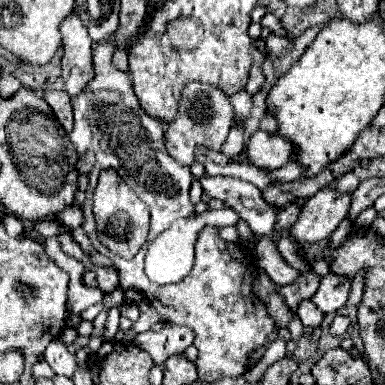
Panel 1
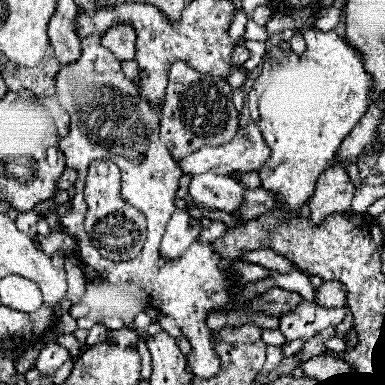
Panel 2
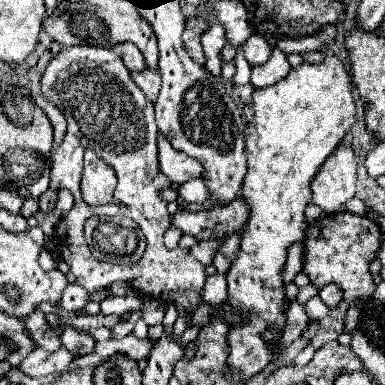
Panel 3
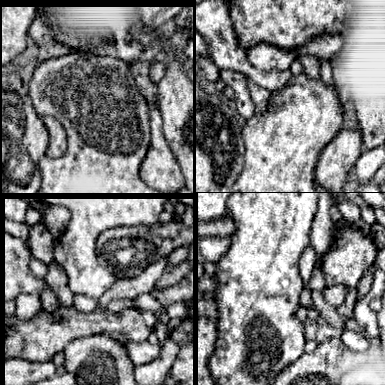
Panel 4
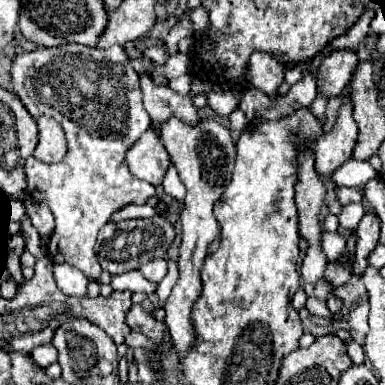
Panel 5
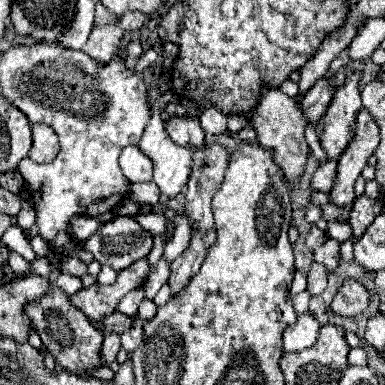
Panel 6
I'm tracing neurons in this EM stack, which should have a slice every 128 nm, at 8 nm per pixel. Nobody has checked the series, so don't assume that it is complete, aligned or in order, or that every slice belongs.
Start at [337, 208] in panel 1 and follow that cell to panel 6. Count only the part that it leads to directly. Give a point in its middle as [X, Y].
[340, 121]

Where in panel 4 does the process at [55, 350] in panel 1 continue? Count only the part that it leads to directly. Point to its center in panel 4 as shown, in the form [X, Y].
[13, 373]

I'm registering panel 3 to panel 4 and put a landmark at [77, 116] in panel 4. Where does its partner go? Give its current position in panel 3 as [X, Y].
[76, 110]

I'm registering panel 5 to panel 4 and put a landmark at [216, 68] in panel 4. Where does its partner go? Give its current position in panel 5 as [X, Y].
[213, 69]

